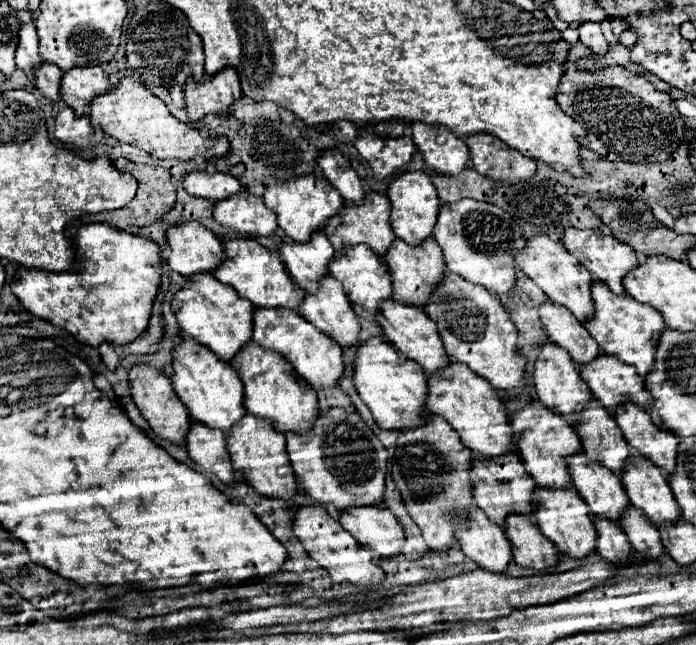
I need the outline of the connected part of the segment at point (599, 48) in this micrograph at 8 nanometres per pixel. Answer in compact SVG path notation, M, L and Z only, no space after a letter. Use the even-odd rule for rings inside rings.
M587 22L587 24L581 24L577 30L579 30L579 40L581 40L589 50L593 50L595 54L605 54L605 52L607 52L607 40L605 40L599 24Z

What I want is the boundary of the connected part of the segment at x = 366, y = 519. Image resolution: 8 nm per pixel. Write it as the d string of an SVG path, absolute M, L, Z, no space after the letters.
M359 506L345 508L339 518L341 526L365 548L379 556L395 556L405 544L405 532L399 520L385 508Z

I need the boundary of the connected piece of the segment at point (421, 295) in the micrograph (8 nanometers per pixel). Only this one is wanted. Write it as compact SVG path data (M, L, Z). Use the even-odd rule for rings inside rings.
M433 238L425 240L423 244L419 244L415 248L411 248L403 240L395 240L395 244L389 248L387 256L383 256L381 260L387 264L387 268L391 272L393 292L395 292L393 300L401 302L401 304L421 308L421 310L427 306L427 300L431 298L431 292L435 292L437 284L443 280L445 270L447 270L445 260L443 260L443 252Z

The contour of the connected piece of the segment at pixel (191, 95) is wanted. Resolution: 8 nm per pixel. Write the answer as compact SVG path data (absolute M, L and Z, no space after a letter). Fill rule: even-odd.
M225 68L217 76L207 76L203 84L187 80L183 92L185 92L187 116L193 122L203 120L205 114L229 118L231 116L229 106L235 100L243 98L239 76L233 68Z

